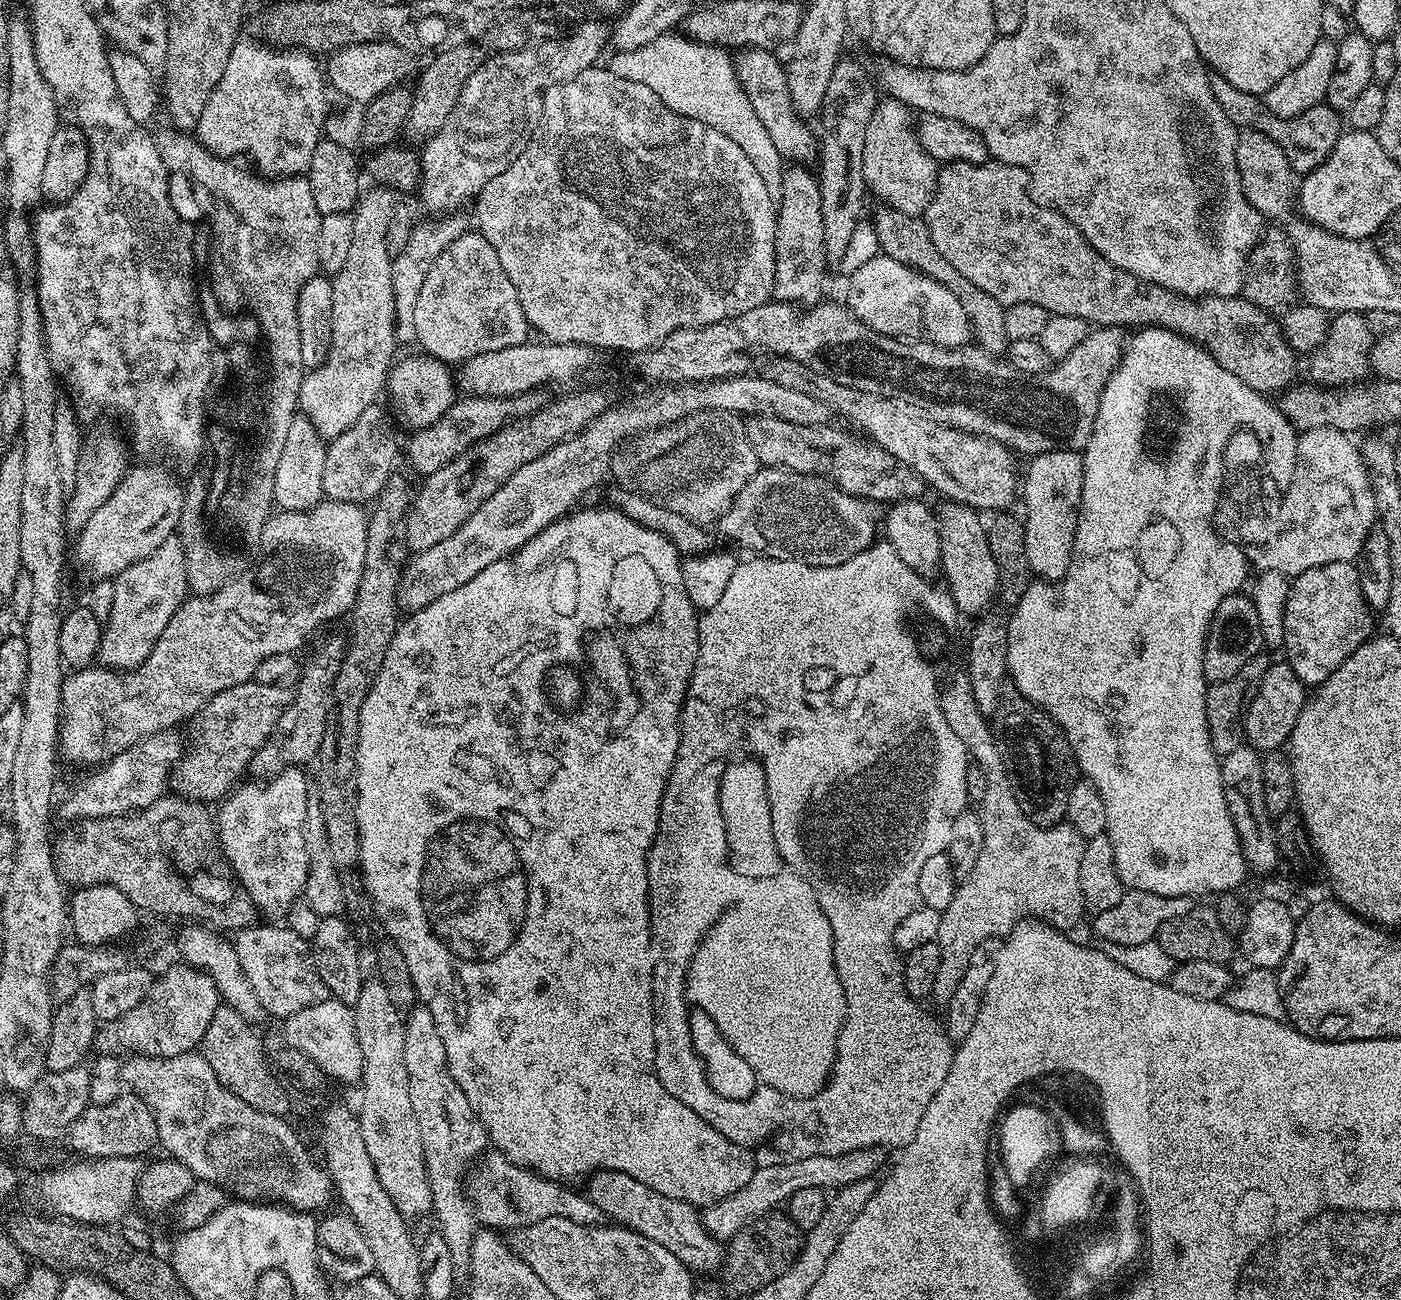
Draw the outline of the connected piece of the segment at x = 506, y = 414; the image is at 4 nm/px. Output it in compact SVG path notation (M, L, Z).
M521 392L519 396L465 395L449 406L433 425L413 431L408 436L408 464L420 478L434 474L444 464L458 458L472 444L492 436L513 418L523 418L541 407L541 393Z

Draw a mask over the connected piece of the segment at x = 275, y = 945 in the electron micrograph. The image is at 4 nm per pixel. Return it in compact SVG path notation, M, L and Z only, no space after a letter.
M272 922L262 924L241 928L234 936L238 962L258 998L261 1009L267 1015L269 1012L272 1016L283 1018L298 1014L298 1010L306 1010L306 1006L314 1006L329 999L328 987L322 982L322 978L318 978L318 970L312 961L309 941L294 934L294 930L286 926L277 926Z

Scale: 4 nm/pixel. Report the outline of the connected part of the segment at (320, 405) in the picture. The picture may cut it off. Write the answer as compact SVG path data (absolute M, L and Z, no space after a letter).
M375 187L372 192L361 195L354 212L354 242L342 270L332 280L332 310L330 313L330 339L328 355L321 364L315 365L300 383L299 411L308 417L316 431L325 441L332 441L342 434L371 404L377 403L379 392L385 391L389 369L394 364L398 341L396 339L396 303L392 285L393 257L386 246L386 226L390 214L397 207L398 196L387 187Z

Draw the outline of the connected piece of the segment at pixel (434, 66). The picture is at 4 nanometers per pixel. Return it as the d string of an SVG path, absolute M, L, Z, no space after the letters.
M473 42L453 48L441 48L429 59L432 61L425 66L420 81L414 84L406 125L407 135L427 138L439 130L442 122L446 122L454 102L458 102L458 94L462 94L462 86L466 86L466 78L470 78L470 74L474 74L474 70L478 70L478 66L486 59L486 52L483 52L480 46L479 43Z

